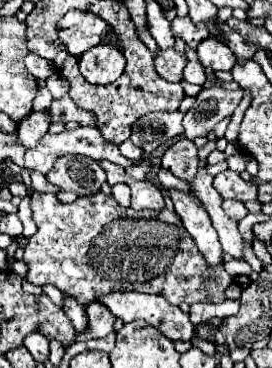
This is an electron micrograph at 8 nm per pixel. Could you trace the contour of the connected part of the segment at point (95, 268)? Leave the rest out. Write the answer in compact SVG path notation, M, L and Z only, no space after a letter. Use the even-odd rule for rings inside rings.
M101 190L97 194L89 194L89 196L79 196L73 204L61 204L57 194L41 194L41 192L33 192L31 196L31 210L33 210L33 220L37 222L37 234L29 238L29 244L25 248L25 256L23 260L29 266L27 272L27 280L35 286L45 286L45 284L53 284L57 286L61 292L71 294L79 304L89 304L95 302L99 294L109 294L109 292L129 292L129 290L137 290L137 292L145 292L145 294L159 294L163 296L169 304L195 304L195 302L223 302L225 300L225 290L227 286L233 282L233 278L225 272L223 264L221 266L205 266L205 258L201 258L201 252L197 250L195 242L189 238L189 232L185 230L183 222L179 220L179 216L173 210L133 210L133 208L123 208L115 202L115 198L111 194L103 194Z

